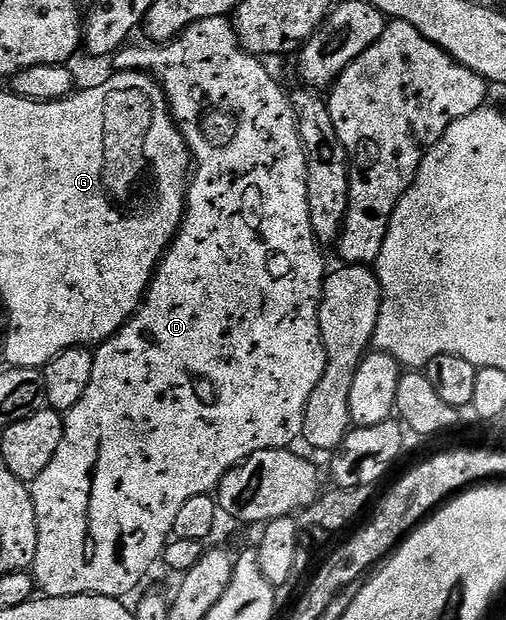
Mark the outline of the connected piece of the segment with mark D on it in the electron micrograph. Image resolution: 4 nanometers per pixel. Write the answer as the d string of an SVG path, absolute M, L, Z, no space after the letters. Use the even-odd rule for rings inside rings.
M213 17L212 19L200 19L198 23L192 23L180 36L174 38L173 41L165 43L145 43L146 45L134 45L123 47L113 54L112 62L113 68L118 71L145 71L151 74L159 87L162 89L163 95L166 97L167 103L170 105L170 113L174 117L174 124L182 131L183 137L186 138L186 143L190 147L192 154L192 176L188 181L188 188L186 191L186 209L182 218L182 225L178 228L178 233L174 236L172 242L166 249L166 254L162 256L162 262L158 264L158 269L154 272L154 277L150 281L149 288L146 290L145 297L142 298L142 303L138 309L131 315L130 320L118 328L118 332L111 335L108 340L103 341L101 345L93 350L94 362L92 363L92 379L88 379L88 388L85 389L84 395L80 395L80 403L76 403L76 407L72 407L64 415L62 423L62 438L60 439L60 447L56 447L56 455L52 455L52 461L48 463L48 467L44 467L44 471L40 471L40 475L29 486L30 498L34 504L36 511L36 527L38 528L38 538L36 539L36 559L32 566L32 576L34 584L47 597L75 597L76 595L96 595L97 597L117 597L119 599L126 599L126 596L141 583L146 577L146 572L155 564L159 564L162 552L166 546L166 542L172 537L172 522L175 521L176 515L180 512L180 506L188 503L188 499L192 499L192 495L204 495L205 493L213 494L219 483L222 482L222 477L226 474L233 465L238 465L246 457L250 457L256 451L264 451L265 449L290 449L293 446L293 441L296 442L302 436L302 428L304 427L304 411L308 403L308 395L312 395L312 390L316 388L316 383L320 383L320 375L324 375L324 367L326 366L326 352L324 351L324 343L320 335L320 327L318 326L318 304L322 298L322 283L328 276L328 268L322 262L322 253L324 253L323 246L318 244L314 238L312 231L312 223L308 219L308 183L306 182L306 152L300 143L300 135L298 134L298 124L296 123L296 115L292 111L292 103L290 102L287 90L282 90L280 86L274 82L274 77L265 69L263 62L259 58L252 56L251 53L246 53L242 49L242 44L238 41L238 36L234 33L233 24L225 17ZM204 100L225 101L226 105L232 107L232 111L237 116L237 129L234 133L234 138L231 139L227 145L216 147L208 147L205 141L201 141L200 136L194 129L194 117L197 117L197 111L200 103Z

